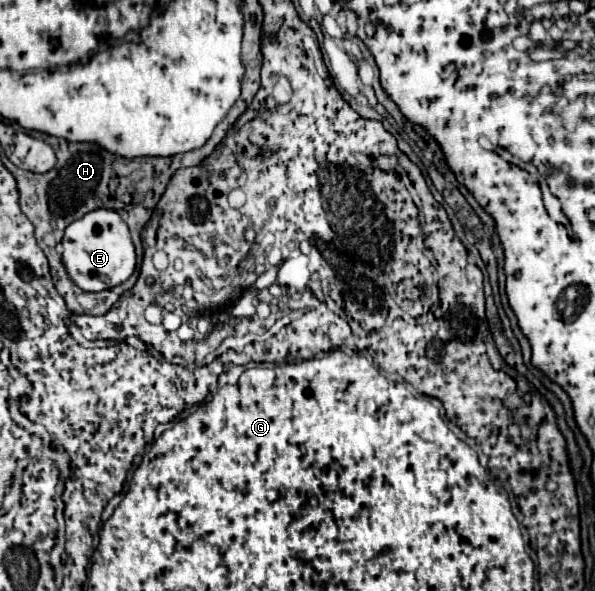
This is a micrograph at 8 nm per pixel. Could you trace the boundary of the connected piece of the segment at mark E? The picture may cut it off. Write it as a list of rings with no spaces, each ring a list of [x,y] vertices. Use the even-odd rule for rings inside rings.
[[[96,208],[72,222],[62,238],[62,262],[70,278],[86,292],[100,292],[126,282],[136,268],[136,250],[122,216],[116,210]]]

